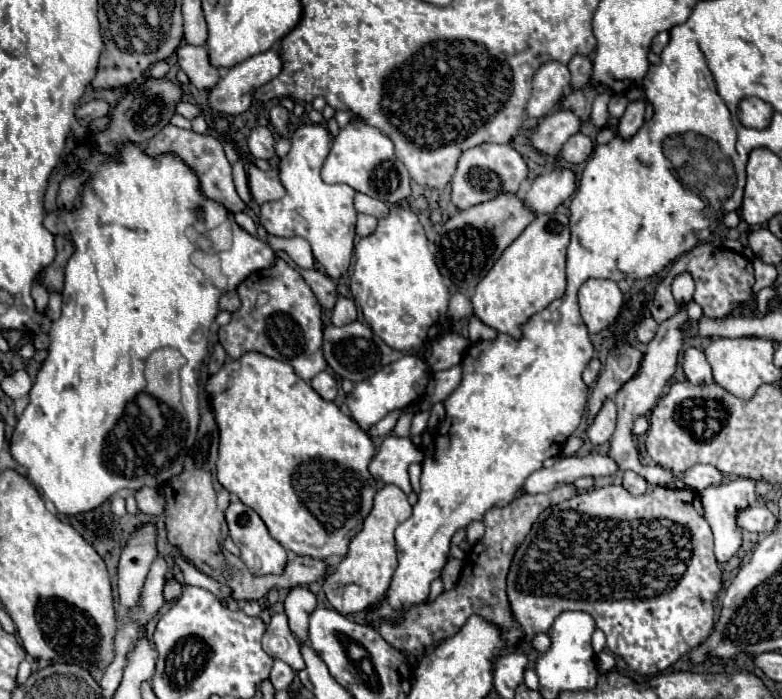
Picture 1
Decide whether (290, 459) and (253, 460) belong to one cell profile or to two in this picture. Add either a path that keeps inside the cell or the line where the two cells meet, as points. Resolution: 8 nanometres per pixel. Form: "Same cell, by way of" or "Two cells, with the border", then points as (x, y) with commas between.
Same cell, by way of (272, 458)

